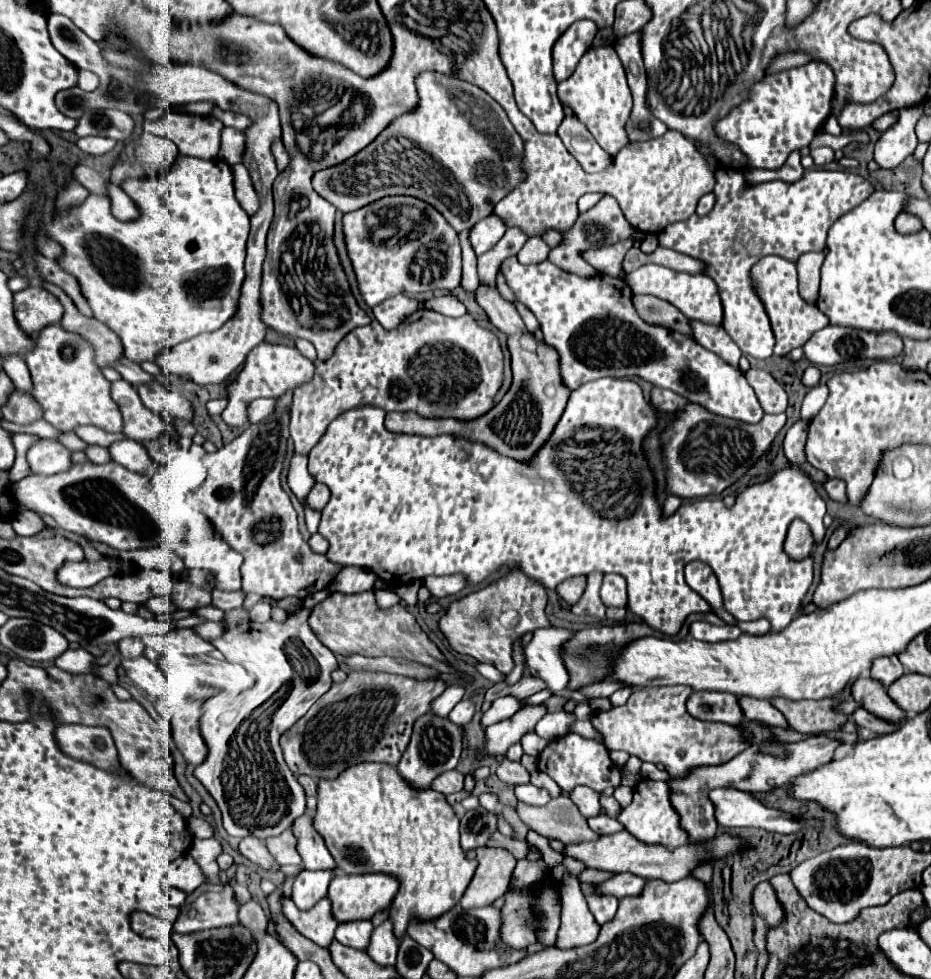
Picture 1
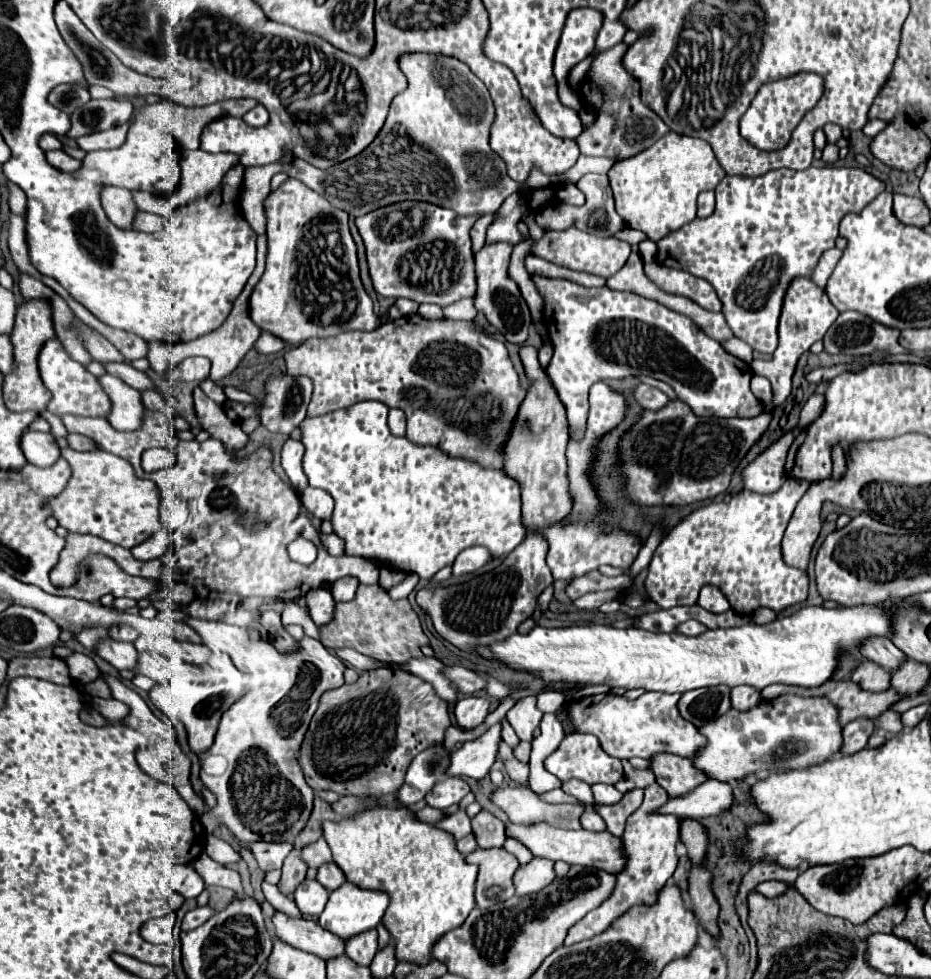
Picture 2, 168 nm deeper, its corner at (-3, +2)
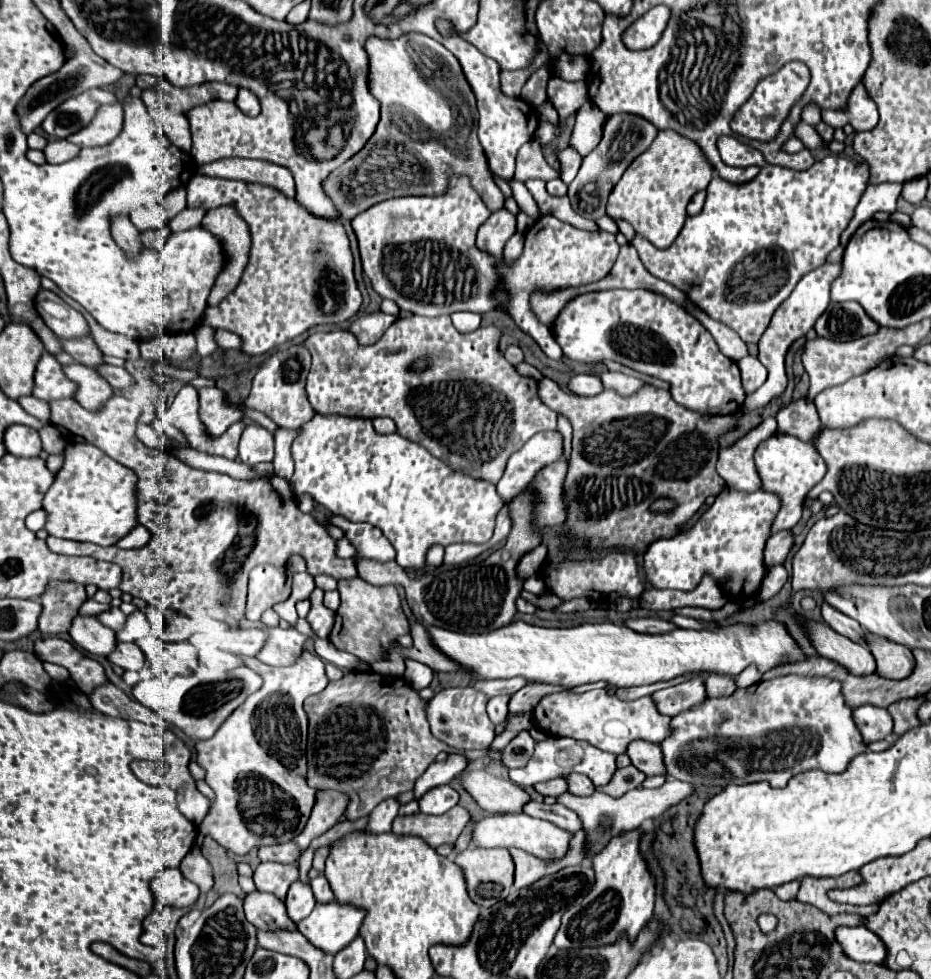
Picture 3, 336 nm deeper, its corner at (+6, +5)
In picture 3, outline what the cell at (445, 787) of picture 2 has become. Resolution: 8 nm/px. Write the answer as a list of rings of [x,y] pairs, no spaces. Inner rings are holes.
[[[450,785],[430,789],[420,801],[420,813],[424,815],[442,815],[458,803],[458,793]]]

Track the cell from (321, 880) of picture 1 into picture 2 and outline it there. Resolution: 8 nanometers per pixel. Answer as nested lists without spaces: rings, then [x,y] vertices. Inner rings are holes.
[[[303,880],[295,890],[295,902],[301,912],[319,916],[329,898],[329,890],[323,888],[317,880]]]

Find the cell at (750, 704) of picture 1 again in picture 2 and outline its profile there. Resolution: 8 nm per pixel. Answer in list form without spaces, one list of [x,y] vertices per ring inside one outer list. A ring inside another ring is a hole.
[[[737,686],[731,690],[731,702],[735,710],[751,710],[763,702],[761,692],[751,686]]]

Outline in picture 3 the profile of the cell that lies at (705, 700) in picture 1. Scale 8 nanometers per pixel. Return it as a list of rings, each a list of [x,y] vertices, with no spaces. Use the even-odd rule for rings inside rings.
[[[696,677],[696,679],[686,681],[682,685],[668,687],[668,689],[660,689],[660,691],[652,693],[650,697],[652,697],[654,705],[658,707],[658,711],[662,715],[674,717],[680,711],[686,711],[686,709],[702,703],[706,699],[706,693],[704,693],[702,677]]]

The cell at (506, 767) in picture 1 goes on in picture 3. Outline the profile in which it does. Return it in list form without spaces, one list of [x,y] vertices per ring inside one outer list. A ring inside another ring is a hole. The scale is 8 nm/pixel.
[[[448,687],[426,701],[426,717],[436,739],[460,751],[485,749],[494,741],[494,723],[486,713],[488,697],[474,687]]]

